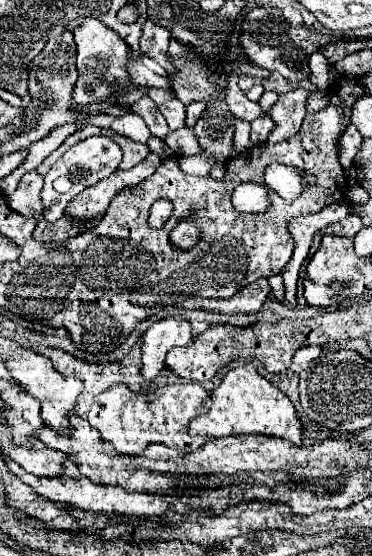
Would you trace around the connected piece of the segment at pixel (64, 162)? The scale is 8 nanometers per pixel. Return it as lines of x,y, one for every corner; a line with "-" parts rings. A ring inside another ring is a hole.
94,135
88,137
84,141
78,141
74,147
70,147
48,171
48,175
44,177
44,187
42,187
42,215
46,221
54,223
64,215
66,205
84,189
88,189
90,185
96,185
98,181
102,181
104,177
112,175
118,169
118,163
122,159
122,149
116,145
116,141
112,141
106,135

